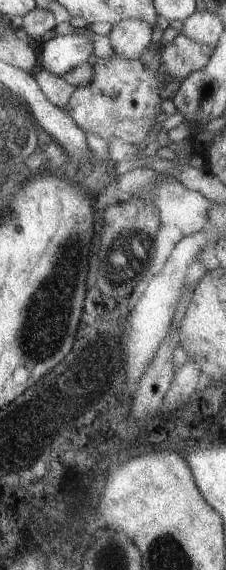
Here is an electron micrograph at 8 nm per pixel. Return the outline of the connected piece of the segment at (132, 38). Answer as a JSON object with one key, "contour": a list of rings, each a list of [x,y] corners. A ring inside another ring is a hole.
{"contour":[[[127,19],[114,25],[108,38],[120,59],[132,61],[140,59],[149,50],[152,32],[146,22]]]}

